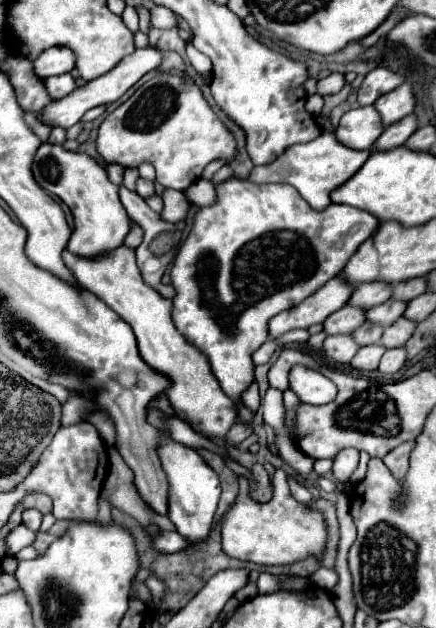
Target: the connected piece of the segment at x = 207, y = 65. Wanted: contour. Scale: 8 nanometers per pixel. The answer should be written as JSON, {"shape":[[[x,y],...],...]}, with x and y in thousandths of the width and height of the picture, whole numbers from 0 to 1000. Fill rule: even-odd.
{"shape":[[[438,67],[429,72],[427,83],[436,100],[454,116],[466,119],[484,115],[484,110],[486,110],[484,96],[475,89],[456,83],[438,70]]]}

